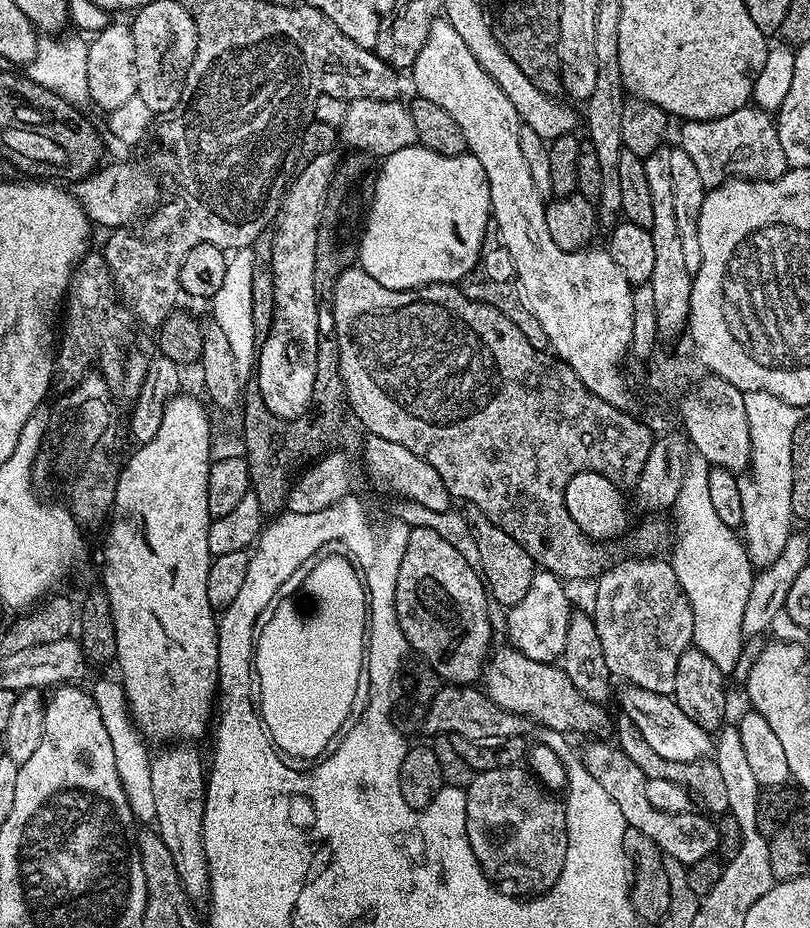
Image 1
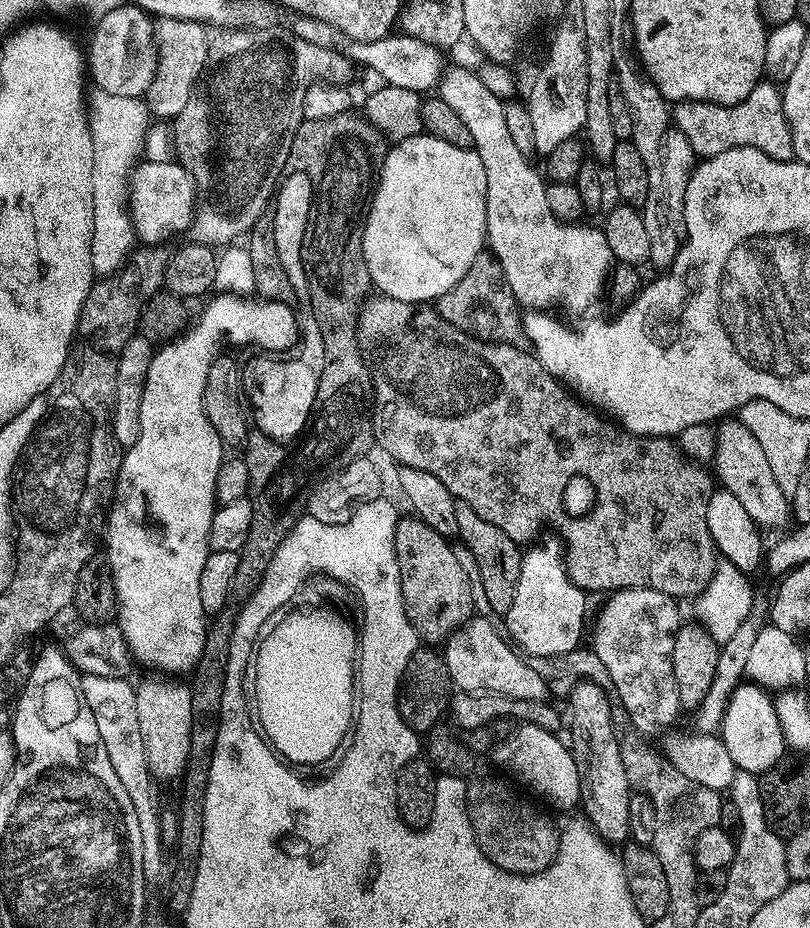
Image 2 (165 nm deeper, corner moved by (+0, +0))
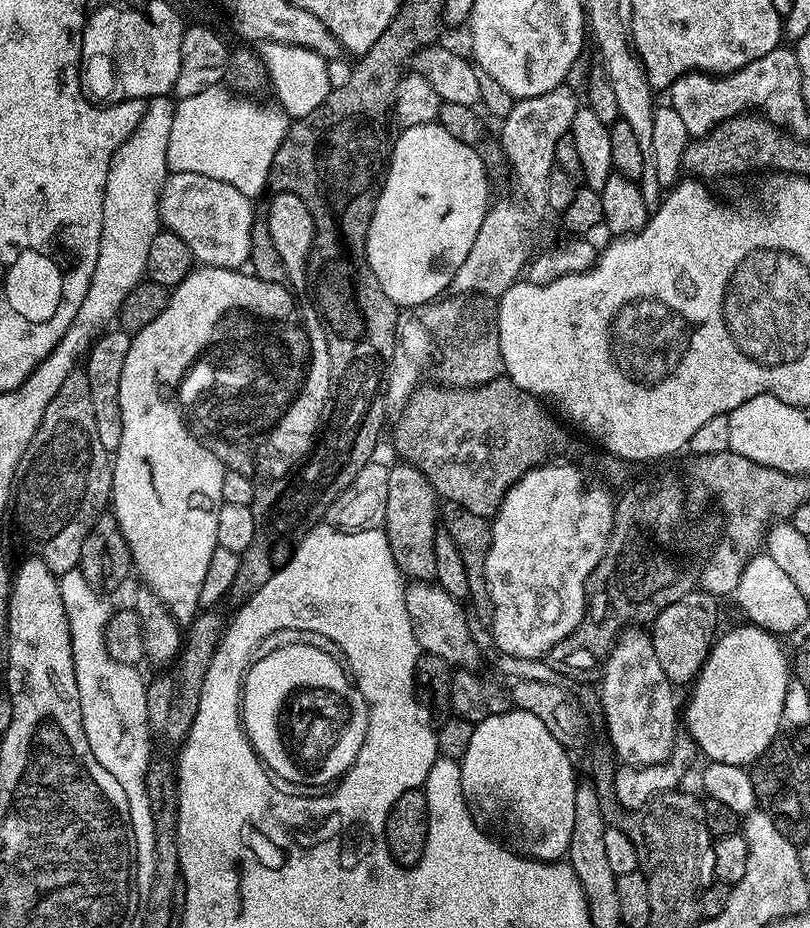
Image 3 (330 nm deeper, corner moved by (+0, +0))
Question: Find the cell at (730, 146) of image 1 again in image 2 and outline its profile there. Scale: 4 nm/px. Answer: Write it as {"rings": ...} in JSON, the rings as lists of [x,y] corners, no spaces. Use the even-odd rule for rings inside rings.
{"rings":[[[767,82],[758,83],[754,86],[754,90],[750,90],[750,94],[746,94],[746,98],[737,104],[711,104],[705,100],[681,100],[671,109],[670,120],[674,127],[682,130],[682,134],[686,134],[686,142],[690,142],[690,146],[700,158],[717,156],[726,150],[750,146],[762,150],[775,160],[793,159],[794,142],[784,113],[784,98],[777,85],[775,88]]]}

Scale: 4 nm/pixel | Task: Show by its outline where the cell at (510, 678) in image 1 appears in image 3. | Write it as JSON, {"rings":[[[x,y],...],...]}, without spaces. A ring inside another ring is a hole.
{"rings":[[[412,582],[405,587],[406,610],[414,630],[414,638],[421,652],[438,654],[446,658],[453,666],[472,666],[476,660],[476,640],[468,629],[468,620],[464,617],[461,605],[438,586],[429,586],[424,582]]]}

